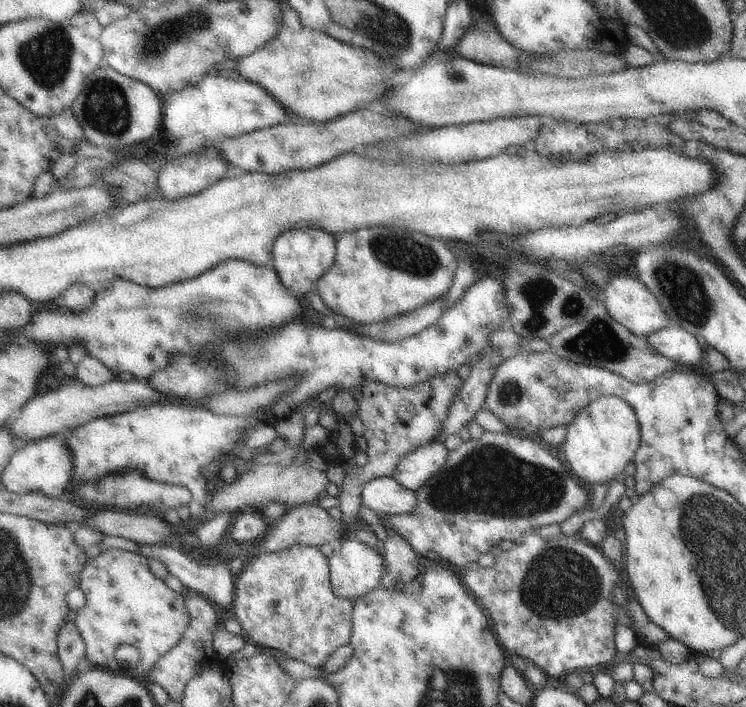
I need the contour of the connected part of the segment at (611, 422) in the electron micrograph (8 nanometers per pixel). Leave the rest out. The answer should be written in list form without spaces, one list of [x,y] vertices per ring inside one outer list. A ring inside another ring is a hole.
[[[602,396],[585,406],[568,425],[566,440],[558,453],[565,462],[569,472],[584,480],[589,487],[615,480],[634,460],[637,453],[642,430],[636,412],[620,396]]]

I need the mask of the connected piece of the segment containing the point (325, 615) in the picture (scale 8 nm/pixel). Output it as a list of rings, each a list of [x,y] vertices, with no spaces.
[[[292,546],[282,552],[260,553],[250,559],[234,578],[234,602],[231,612],[244,628],[244,637],[255,645],[286,652],[296,659],[312,666],[321,668],[337,648],[348,645],[352,636],[352,612],[354,600],[338,598],[330,584],[329,558],[320,548],[312,546]]]

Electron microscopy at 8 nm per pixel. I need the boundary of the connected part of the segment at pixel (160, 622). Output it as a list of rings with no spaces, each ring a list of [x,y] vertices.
[[[106,549],[84,565],[80,573],[78,588],[86,596],[86,604],[76,611],[74,624],[78,627],[86,643],[86,657],[96,667],[112,668],[112,672],[124,674],[126,669],[116,661],[114,652],[122,644],[130,644],[139,649],[140,676],[146,677],[149,670],[166,654],[188,628],[190,616],[184,604],[185,595],[174,592],[162,579],[156,578],[145,556],[122,549]]]

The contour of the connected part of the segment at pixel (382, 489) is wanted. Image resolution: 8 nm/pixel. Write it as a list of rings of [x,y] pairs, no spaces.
[[[394,477],[377,478],[368,482],[360,496],[361,504],[375,510],[379,516],[385,514],[406,514],[418,508],[416,494],[404,488]]]

